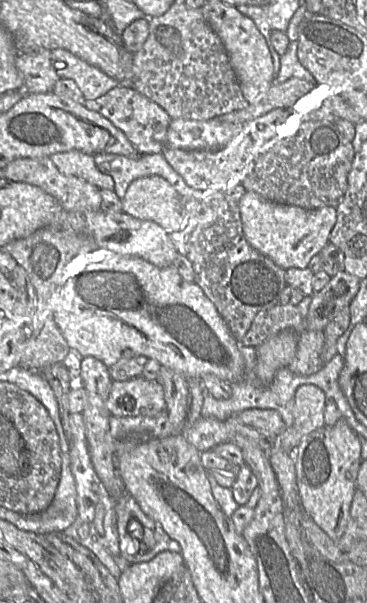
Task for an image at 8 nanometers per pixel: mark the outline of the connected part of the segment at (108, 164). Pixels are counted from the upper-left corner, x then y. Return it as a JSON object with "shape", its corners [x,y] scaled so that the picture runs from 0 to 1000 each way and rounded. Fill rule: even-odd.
{"shape":[[[264,255],[259,270],[270,282],[311,299],[311,318],[335,330],[354,305],[390,294],[433,292],[458,300],[507,332],[567,325],[591,317],[545,317],[507,307],[496,294],[466,277],[444,257],[414,255],[357,264],[335,257]]]}

